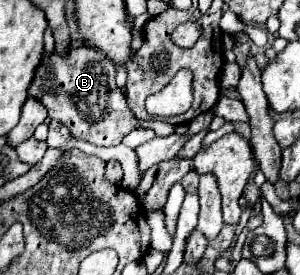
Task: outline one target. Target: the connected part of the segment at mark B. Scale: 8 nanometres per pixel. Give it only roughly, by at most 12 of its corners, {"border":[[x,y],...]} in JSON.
{"border":[[98,49],[44,51],[28,95],[92,145],[118,145],[136,121]]}

